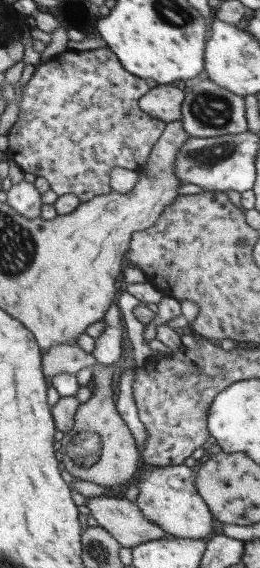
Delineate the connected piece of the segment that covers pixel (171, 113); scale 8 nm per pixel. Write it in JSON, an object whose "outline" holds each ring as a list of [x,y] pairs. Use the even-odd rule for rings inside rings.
{"outline":[[[152,84],[145,95],[138,99],[138,106],[149,117],[165,123],[180,119],[180,105],[185,97],[186,88],[170,84]]]}

